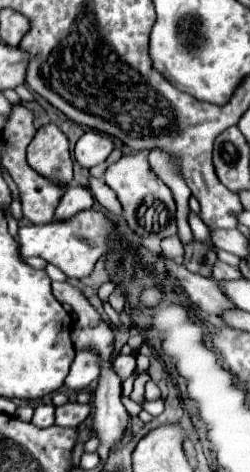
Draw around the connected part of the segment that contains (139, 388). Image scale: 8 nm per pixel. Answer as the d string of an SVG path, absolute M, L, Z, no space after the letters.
M140 375L136 381L134 381L134 391L132 391L132 395L130 395L130 399L132 401L136 401L138 405L142 405L144 403L144 385L146 385L146 381L150 379L150 375Z

